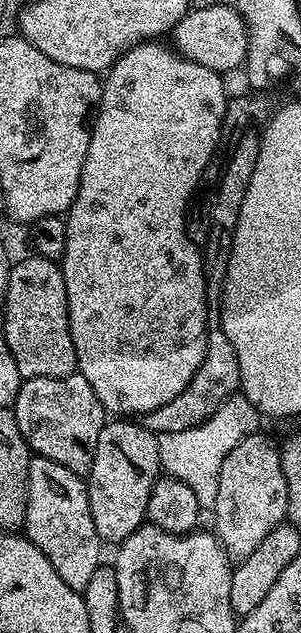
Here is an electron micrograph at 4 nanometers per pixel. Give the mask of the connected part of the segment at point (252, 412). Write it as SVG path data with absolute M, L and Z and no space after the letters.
M233 395L208 421L196 425L192 429L183 429L180 433L164 433L158 436L158 466L169 478L184 481L188 489L192 489L196 501L203 512L213 512L216 505L216 493L220 486L220 469L224 466L224 457L240 445L250 435L259 434L260 416L245 395Z

